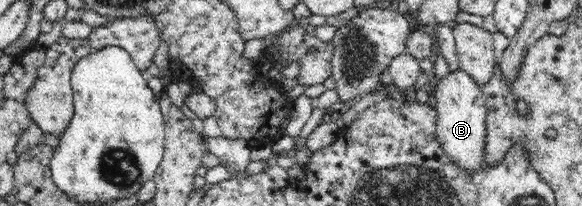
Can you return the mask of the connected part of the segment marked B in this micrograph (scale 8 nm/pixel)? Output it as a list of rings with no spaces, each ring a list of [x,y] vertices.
[[[459,70],[442,78],[435,90],[438,114],[436,137],[451,162],[469,174],[487,168],[484,158],[487,107],[480,87],[471,75]]]

